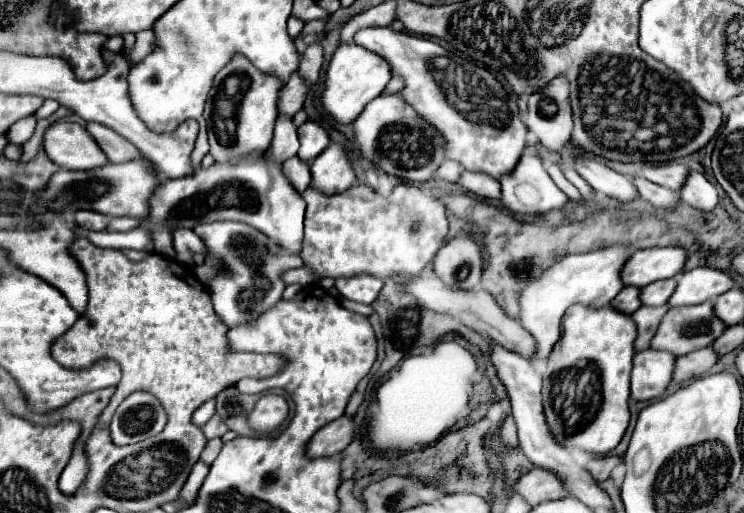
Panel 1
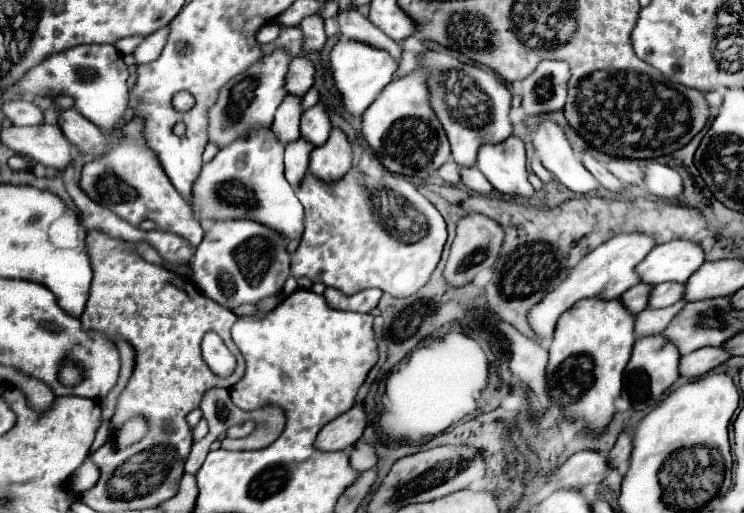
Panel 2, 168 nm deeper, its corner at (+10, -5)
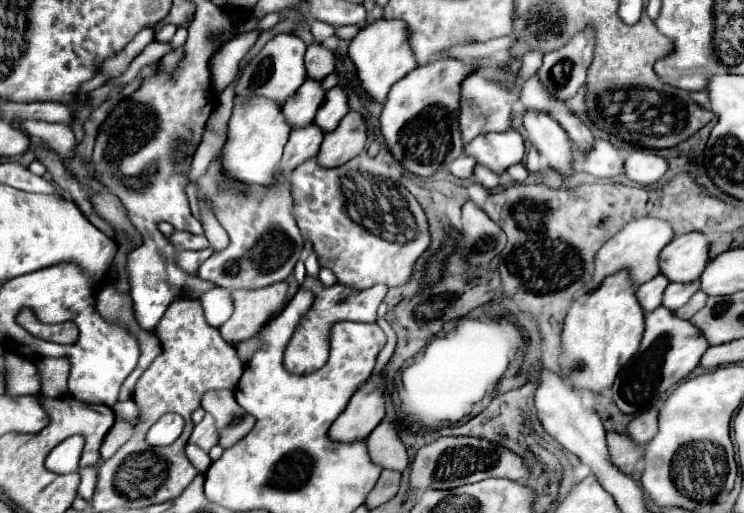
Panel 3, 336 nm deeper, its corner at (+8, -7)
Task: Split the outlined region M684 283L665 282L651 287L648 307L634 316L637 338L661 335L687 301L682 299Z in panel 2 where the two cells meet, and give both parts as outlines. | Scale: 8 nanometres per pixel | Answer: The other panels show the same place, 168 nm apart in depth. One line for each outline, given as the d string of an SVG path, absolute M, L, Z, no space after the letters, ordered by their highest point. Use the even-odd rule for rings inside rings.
M665 282L651 287L648 297L648 307L662 309L675 304L682 299L684 283Z
M680 299L675 304L666 308L652 309L645 308L634 316L634 334L637 338L646 336L661 335L661 332L668 327L676 313L687 304L687 301Z

